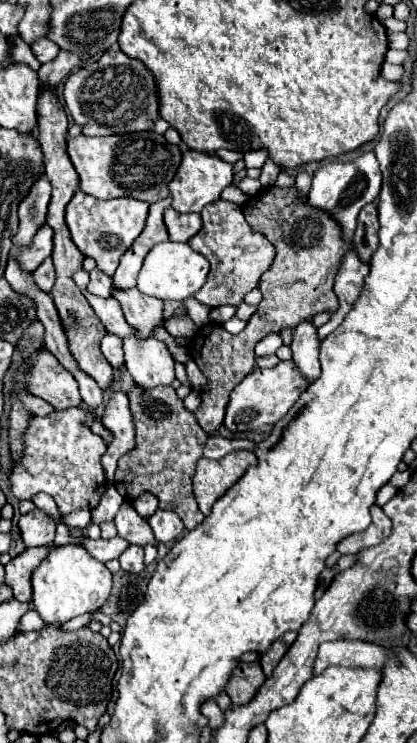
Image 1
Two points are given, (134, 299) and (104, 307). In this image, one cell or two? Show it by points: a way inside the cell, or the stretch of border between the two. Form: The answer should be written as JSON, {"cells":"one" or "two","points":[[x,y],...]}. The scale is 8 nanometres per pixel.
{"cells":"two","points":[[112,295],[120,303],[126,322],[134,329],[134,332],[136,333],[135,336]]}

